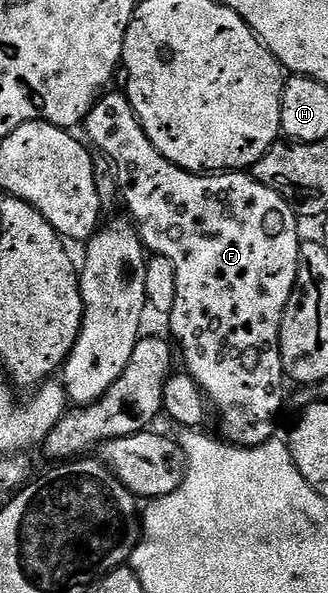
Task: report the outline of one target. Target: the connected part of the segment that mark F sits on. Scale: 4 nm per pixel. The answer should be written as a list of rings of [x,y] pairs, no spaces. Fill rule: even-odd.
[[[123,92],[110,93],[101,96],[93,105],[82,122],[82,129],[88,132],[89,138],[87,137],[87,140],[94,146],[95,152],[104,153],[106,159],[110,159],[110,163],[116,169],[116,188],[122,198],[123,208],[124,205],[128,208],[129,214],[127,213],[127,216],[136,226],[136,232],[139,233],[145,250],[149,254],[165,257],[170,259],[170,263],[174,263],[174,271],[178,279],[178,291],[174,299],[170,320],[172,320],[172,333],[176,336],[177,342],[175,341],[175,344],[178,349],[178,344],[180,344],[180,349],[184,352],[183,368],[198,383],[201,393],[204,394],[209,406],[214,410],[214,417],[220,420],[219,436],[223,440],[230,445],[243,445],[245,449],[271,441],[277,436],[276,420],[279,419],[280,408],[284,405],[286,378],[282,367],[282,355],[280,354],[280,324],[282,323],[282,315],[286,311],[286,303],[296,286],[296,276],[298,275],[298,251],[302,240],[300,229],[296,226],[298,215],[284,202],[282,195],[278,195],[247,172],[221,171],[215,175],[201,175],[187,173],[174,163],[170,163],[157,151],[154,143],[150,143],[150,139],[144,128],[141,127],[140,120],[136,118],[134,107],[128,102],[127,96]]]

